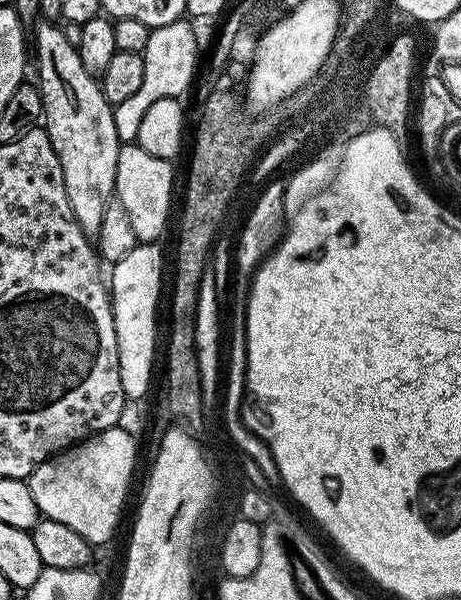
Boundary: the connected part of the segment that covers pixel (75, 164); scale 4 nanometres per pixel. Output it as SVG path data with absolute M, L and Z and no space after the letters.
M42 20L33 27L32 30L32 56L38 60L38 78L36 77L36 85L40 96L42 97L42 112L44 115L44 129L46 135L52 140L52 148L56 152L56 156L60 160L60 168L64 172L64 192L68 192L68 204L70 210L74 214L74 220L78 224L78 229L83 235L92 236L97 235L101 228L102 220L105 216L107 207L111 205L112 197L114 193L114 181L116 180L116 164L118 163L118 157L123 148L123 143L119 142L116 136L116 120L114 119L114 106L110 104L108 99L105 98L105 94L102 91L99 79L88 72L88 68L84 68L84 60L80 60L78 55L78 47L68 44L68 36L64 36L62 26L58 25L52 20Z

